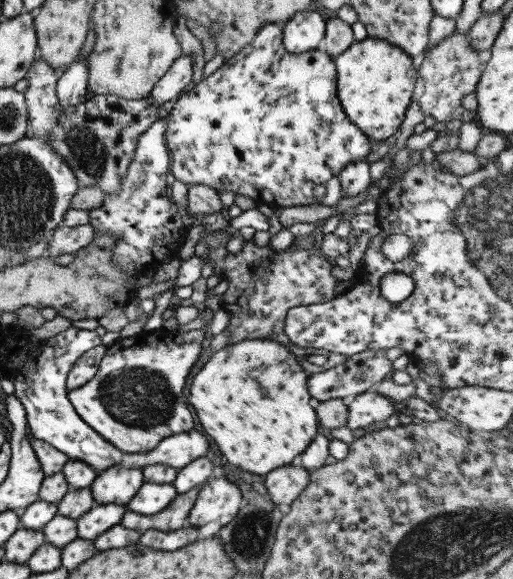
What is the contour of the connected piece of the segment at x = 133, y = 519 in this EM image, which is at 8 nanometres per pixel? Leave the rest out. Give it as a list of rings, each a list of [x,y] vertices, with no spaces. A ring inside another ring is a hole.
[[[196,484],[186,493],[176,494],[176,497],[162,511],[155,514],[138,515],[138,513],[127,510],[119,524],[128,529],[136,529],[135,531],[140,534],[147,531],[146,529],[168,532],[182,528],[186,525],[188,514],[200,488],[201,484]]]

